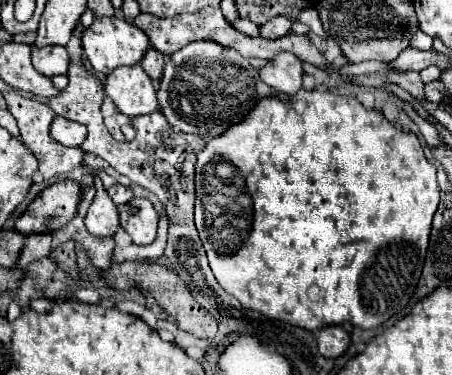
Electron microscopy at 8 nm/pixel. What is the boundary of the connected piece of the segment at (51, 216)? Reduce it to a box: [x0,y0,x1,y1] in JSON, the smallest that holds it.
[16,179,82,235]

